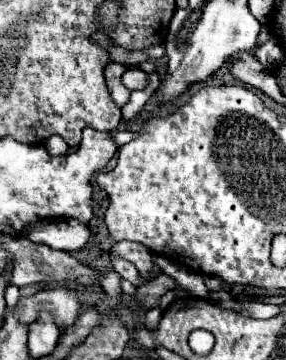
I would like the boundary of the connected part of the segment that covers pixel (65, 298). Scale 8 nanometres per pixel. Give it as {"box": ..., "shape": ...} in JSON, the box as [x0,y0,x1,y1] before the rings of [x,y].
{"box":[19,288,81,334],"shape":[[[71,288],[43,290],[29,298],[21,298],[19,302],[23,302],[23,322],[31,324],[39,318],[41,312],[49,312],[61,334],[65,334],[75,324],[81,312],[77,290]]]}

